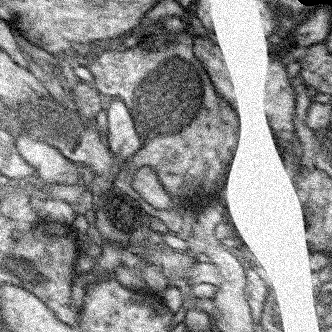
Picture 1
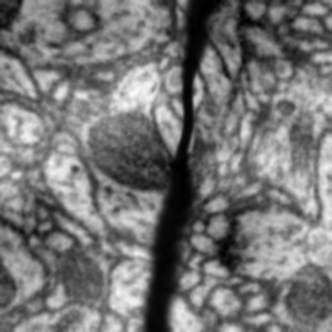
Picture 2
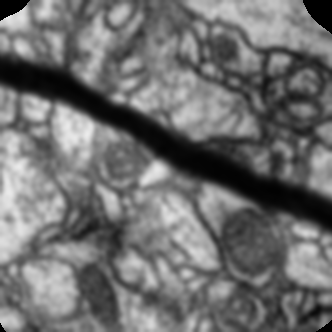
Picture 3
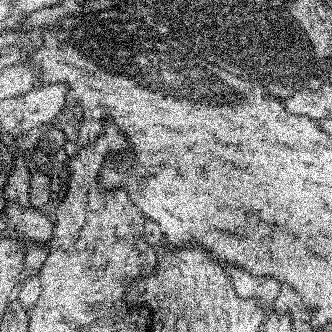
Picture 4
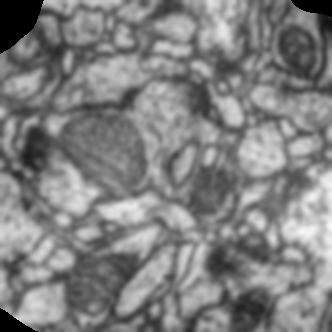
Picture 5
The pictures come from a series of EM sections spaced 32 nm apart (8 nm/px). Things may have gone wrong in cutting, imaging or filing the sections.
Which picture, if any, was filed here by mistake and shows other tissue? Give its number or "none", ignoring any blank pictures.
4

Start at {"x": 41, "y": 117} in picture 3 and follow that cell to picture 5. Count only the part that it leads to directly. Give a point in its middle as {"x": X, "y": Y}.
{"x": 307, "y": 145}

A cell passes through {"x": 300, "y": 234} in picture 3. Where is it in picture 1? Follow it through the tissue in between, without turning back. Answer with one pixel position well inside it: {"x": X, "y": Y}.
{"x": 3, "y": 36}

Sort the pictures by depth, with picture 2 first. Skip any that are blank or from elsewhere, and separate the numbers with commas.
2, 1, 5, 3

